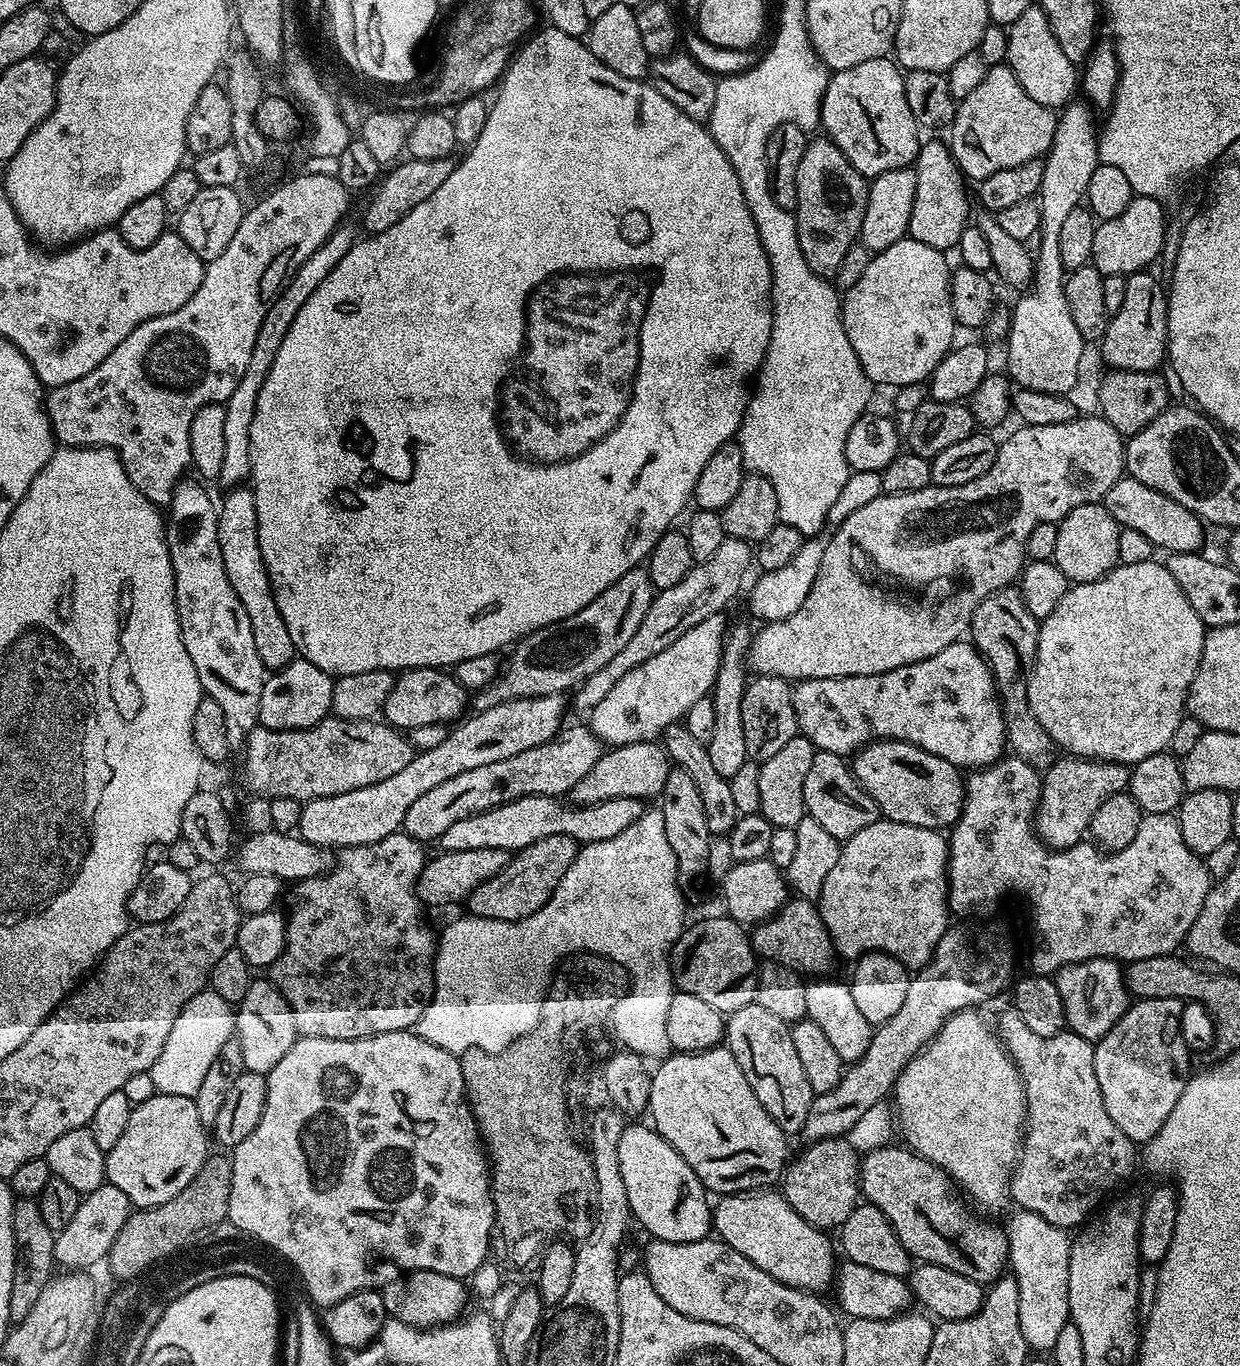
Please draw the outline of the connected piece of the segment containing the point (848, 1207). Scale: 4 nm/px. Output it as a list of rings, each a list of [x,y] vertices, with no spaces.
[[[842,1136],[813,1140],[807,1147],[797,1160],[795,1157],[787,1165],[782,1177],[782,1194],[793,1210],[814,1227],[821,1230],[839,1229],[846,1222],[846,1218],[850,1218],[862,1196],[861,1157],[848,1139]]]

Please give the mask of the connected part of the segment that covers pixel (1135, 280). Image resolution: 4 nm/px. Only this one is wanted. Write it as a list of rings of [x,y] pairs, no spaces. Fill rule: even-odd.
[[[1145,270],[1143,272],[1133,272],[1131,276],[1126,279],[1126,298],[1122,298],[1122,306],[1117,312],[1111,313],[1110,319],[1108,321],[1108,329],[1104,335],[1104,339],[1099,341],[1098,348],[1100,352],[1104,355],[1104,360],[1108,363],[1107,367],[1109,369],[1115,370],[1117,368],[1129,368],[1130,370],[1142,370],[1143,372],[1155,372],[1165,363],[1166,357],[1168,355],[1168,293],[1166,291],[1165,285],[1159,284],[1154,277],[1151,276],[1151,271]]]

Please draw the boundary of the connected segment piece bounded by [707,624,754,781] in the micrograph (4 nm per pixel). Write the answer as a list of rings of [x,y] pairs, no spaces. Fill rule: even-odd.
[[[736,624],[733,628],[731,625],[727,629],[716,675],[716,685],[710,693],[714,702],[714,712],[718,714],[718,718],[714,722],[714,734],[707,742],[708,753],[714,770],[718,770],[718,774],[722,774],[722,778],[726,781],[731,780],[734,774],[738,774],[738,770],[742,770],[744,764],[749,763],[746,754],[746,737],[742,731],[742,696],[749,677],[744,676],[745,669],[742,667],[742,661],[745,659],[753,635],[753,629],[748,629],[744,624]],[[740,664],[742,669],[740,669]]]

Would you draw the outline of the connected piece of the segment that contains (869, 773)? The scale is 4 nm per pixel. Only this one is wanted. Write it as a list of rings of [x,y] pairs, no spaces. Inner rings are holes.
[[[875,740],[851,757],[850,767],[856,781],[874,798],[883,819],[948,830],[962,814],[966,780],[961,769],[910,742]]]

